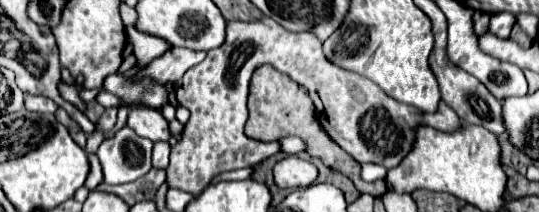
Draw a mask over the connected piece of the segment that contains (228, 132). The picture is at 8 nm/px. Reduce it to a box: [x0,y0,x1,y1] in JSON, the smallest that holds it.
[166,16,460,196]

